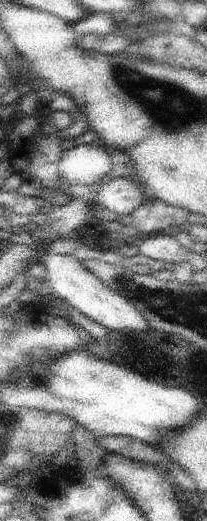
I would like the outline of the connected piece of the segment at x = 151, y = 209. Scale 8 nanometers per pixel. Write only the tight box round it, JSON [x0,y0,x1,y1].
[131,197,189,237]

